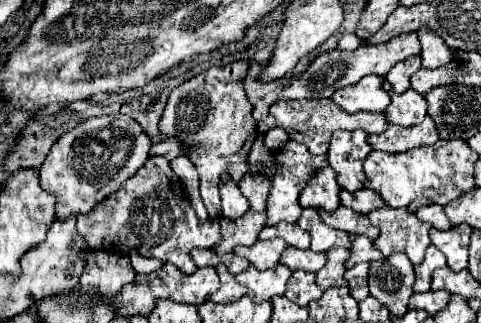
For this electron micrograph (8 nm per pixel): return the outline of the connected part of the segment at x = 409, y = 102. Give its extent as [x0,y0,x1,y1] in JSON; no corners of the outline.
[384,81,428,127]

